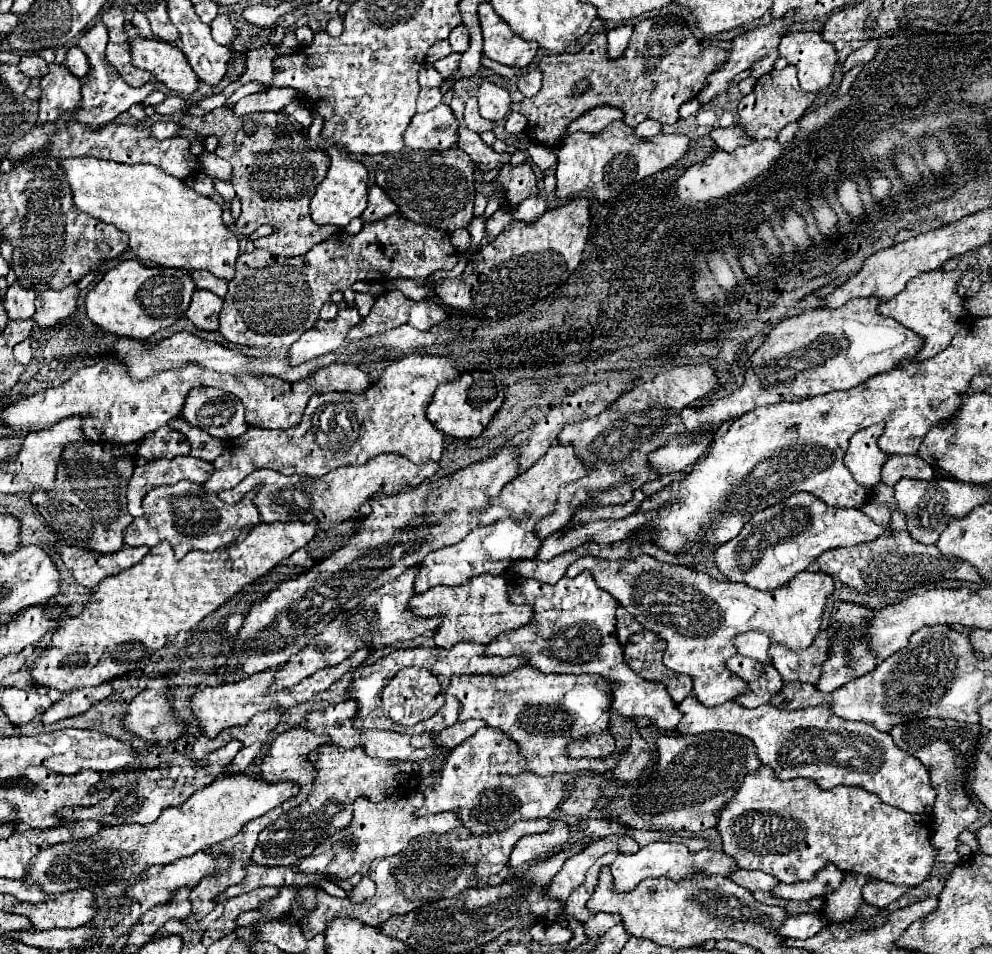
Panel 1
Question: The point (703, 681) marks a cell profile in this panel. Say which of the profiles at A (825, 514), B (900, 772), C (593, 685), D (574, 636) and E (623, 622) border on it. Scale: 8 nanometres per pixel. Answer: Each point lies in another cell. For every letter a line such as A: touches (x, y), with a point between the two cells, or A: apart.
A: touches (765, 589)
B: touches (709, 706)
C: apart
D: touches (596, 584)
E: touches (633, 615)

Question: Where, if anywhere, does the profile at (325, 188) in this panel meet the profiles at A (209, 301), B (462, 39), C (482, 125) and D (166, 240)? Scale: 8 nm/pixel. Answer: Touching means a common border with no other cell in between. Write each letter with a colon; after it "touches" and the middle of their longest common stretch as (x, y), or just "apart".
A: apart
B: apart
C: apart
D: apart

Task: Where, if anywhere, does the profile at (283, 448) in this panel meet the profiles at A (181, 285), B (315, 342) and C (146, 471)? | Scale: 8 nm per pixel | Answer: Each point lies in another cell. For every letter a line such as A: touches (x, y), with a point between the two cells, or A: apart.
A: apart
B: apart
C: touches (211, 474)

